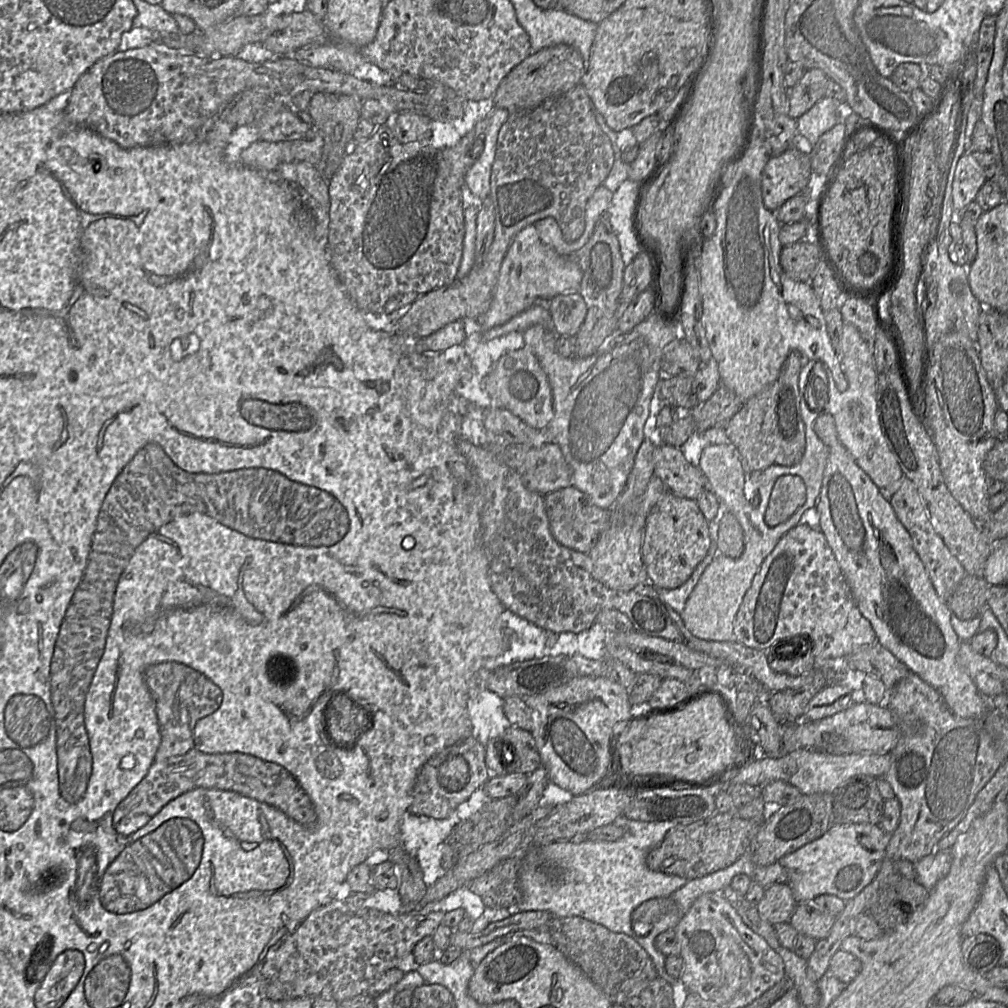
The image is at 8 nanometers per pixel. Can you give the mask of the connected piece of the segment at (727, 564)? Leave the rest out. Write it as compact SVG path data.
M731 443L706 446L701 452L698 467L706 479L707 488L718 499L722 511L732 513L739 522L743 530L744 550L738 558L730 558L716 553L689 595L685 607L679 615L686 629L693 636L702 640L730 641L735 640L733 634L735 616L754 575L780 538L800 523L804 510L800 507L785 522L776 526L768 526L764 516L769 501L764 501L763 494L761 494L759 504L752 507L744 497L743 487L746 473L739 453Z

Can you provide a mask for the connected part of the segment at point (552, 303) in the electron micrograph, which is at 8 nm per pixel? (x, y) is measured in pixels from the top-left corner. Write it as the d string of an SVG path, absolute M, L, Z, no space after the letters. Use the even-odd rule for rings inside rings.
M561 293L547 302L553 330L560 336L575 336L588 311L588 304L580 293Z

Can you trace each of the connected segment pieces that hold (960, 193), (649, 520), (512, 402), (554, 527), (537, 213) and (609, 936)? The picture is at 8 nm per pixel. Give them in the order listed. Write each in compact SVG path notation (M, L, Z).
M964 154L958 161L952 183L952 206L955 212L975 200L975 197L986 182L984 172L975 158Z
M667 492L657 501L646 517L641 546L648 581L654 588L675 589L689 579L710 548L709 523L695 500Z
M524 346L504 354L482 379L495 407L511 411L529 426L542 430L554 416L553 395L547 375L533 352Z
M574 486L546 494L544 500L552 536L559 544L572 550L589 553L610 524L610 509L596 506L585 493Z
M578 84L534 109L509 114L498 133L490 177L495 230L487 255L462 279L414 300L401 312L395 330L387 332L421 338L451 322L476 320L487 312L510 244L521 230L540 219L554 218L567 243L582 235L587 201L603 184L614 163L611 141L597 123L595 111L585 88Z
M553 917L537 928L515 931L505 936L509 936L510 939L526 937L538 943L555 947L576 964L604 992L612 1004L621 1005L627 999L639 996L641 991L658 976L651 957L633 938L624 933L613 932L583 917Z

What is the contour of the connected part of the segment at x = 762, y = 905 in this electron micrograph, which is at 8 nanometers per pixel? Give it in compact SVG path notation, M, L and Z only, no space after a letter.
M773 884L765 888L757 910L762 919L775 926L789 922L797 904L788 884Z

